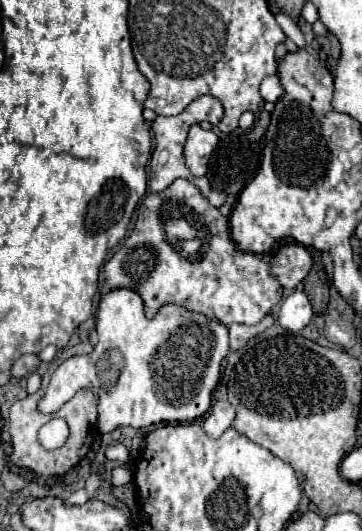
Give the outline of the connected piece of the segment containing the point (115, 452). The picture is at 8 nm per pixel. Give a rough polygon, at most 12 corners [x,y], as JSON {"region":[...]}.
{"region":[[117,442],[107,448],[105,458],[127,463],[129,451]]}

